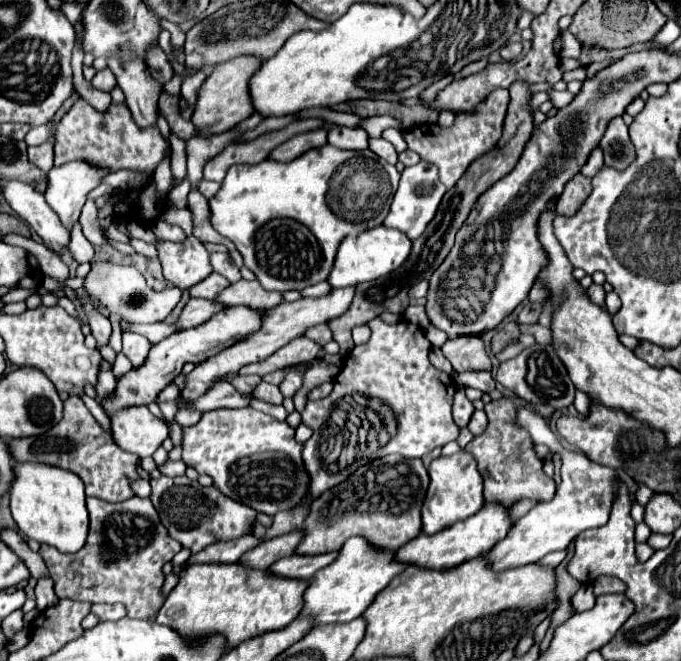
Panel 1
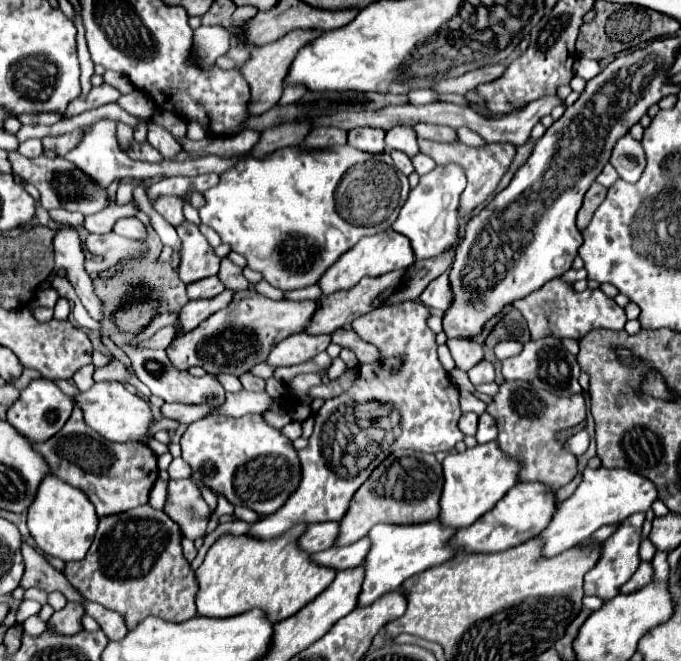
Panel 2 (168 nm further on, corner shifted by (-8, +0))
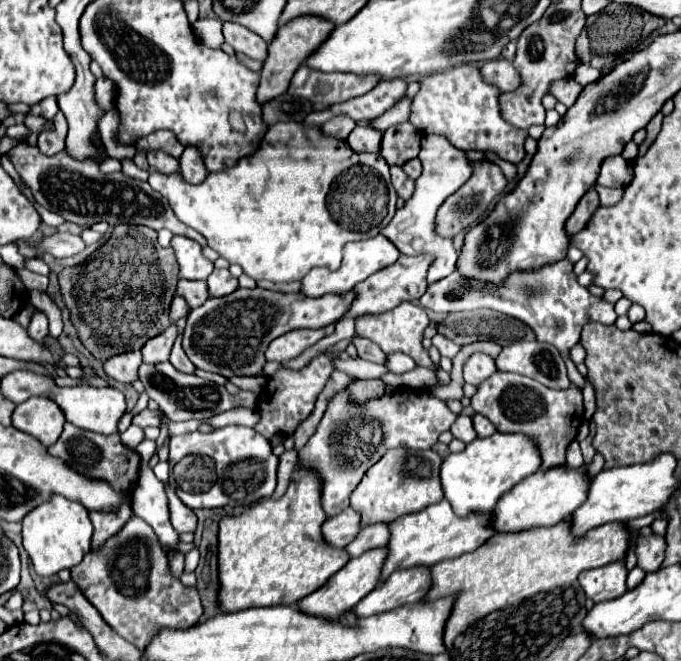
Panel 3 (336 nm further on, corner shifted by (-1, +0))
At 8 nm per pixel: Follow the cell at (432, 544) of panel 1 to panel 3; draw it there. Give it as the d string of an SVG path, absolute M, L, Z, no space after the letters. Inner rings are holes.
M555 467L549 471L537 471L509 489L493 509L491 527L499 533L519 533L535 527L557 525L561 519L569 519L573 511L585 501L589 479L585 477L583 467Z

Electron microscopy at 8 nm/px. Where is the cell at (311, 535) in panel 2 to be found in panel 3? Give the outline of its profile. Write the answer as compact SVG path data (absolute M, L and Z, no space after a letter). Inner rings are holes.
M351 507L339 513L337 517L331 517L323 523L323 539L331 547L345 547L353 541L353 537L359 533L359 513Z

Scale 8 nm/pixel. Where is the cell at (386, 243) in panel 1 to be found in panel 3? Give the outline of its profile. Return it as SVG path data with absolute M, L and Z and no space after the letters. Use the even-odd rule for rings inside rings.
M377 235L369 241L357 241L357 243L347 243L345 251L343 251L343 263L337 271L329 271L327 267L313 267L301 281L301 293L309 295L309 297L321 297L327 293L335 293L341 295L345 291L351 291L353 285L365 281L369 275L385 269L387 265L391 265L401 253L397 251L397 247L393 247L393 243L389 243L389 239L385 239L385 235Z

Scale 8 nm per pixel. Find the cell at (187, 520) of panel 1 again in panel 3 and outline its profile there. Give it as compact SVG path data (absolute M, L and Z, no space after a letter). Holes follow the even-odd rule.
M167 485L167 497L169 497L169 513L171 513L171 525L175 527L177 533L195 533L197 527L197 517L195 513L177 499L177 493L173 487Z

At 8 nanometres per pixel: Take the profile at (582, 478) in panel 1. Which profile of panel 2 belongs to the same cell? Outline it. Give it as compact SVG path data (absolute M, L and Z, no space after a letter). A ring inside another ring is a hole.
M584 469L584 479L572 497L562 501L556 509L554 519L540 537L544 539L544 555L554 557L584 539L588 539L596 529L610 523L622 523L632 513L646 513L658 499L656 485L628 469Z

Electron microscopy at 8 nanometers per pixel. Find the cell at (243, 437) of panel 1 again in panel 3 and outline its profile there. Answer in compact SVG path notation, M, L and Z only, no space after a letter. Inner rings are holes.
M229 425L223 429L215 429L211 433L193 431L193 433L171 437L169 465L171 465L169 483L177 487L177 495L187 507L191 507L191 509L221 509L225 505L245 507L245 505L257 503L261 499L269 499L273 495L275 483L277 483L279 457L273 453L269 439L259 435L255 429L243 427L243 425Z

